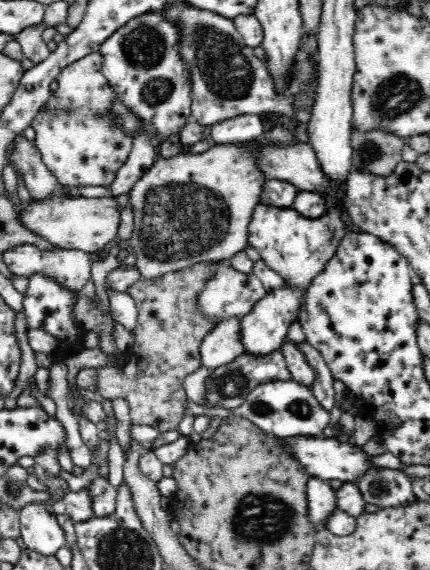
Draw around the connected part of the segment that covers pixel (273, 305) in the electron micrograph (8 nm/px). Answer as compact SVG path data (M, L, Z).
M278 287L257 301L244 317L240 318L240 342L244 346L244 354L265 356L279 349L280 343L287 335L288 325L298 317L298 307L302 305L305 290Z

